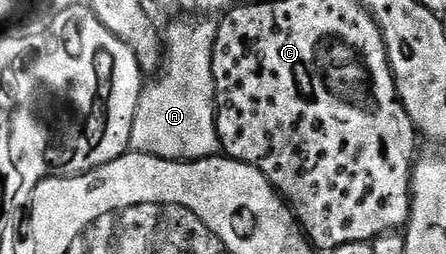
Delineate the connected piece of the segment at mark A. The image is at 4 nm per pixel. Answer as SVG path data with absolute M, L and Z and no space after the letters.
M210 16L179 18L182 19L172 23L167 30L165 27L164 53L160 69L153 80L143 85L140 104L136 108L136 120L132 120L130 150L140 154L151 154L157 158L171 158L174 162L195 162L201 158L215 157L220 150L214 73L212 72L218 22Z

